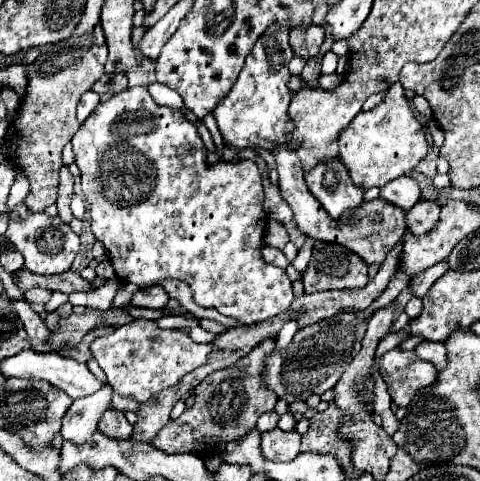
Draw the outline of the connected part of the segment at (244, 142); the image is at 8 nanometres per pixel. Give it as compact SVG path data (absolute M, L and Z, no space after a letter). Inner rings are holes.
M272 24L248 54L246 64L230 94L214 110L214 118L226 146L232 146L236 150L274 150L276 146L286 144L286 136L292 132L292 120L288 120L288 106L292 100L292 90L288 88L292 74L288 70L288 64L292 56L294 52L288 44L288 30Z

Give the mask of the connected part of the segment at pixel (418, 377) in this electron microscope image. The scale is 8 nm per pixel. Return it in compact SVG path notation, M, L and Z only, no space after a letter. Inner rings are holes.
M394 348L384 352L378 362L380 374L388 386L392 402L398 406L408 406L412 396L426 386L436 384L438 370L432 362L418 358L414 352Z

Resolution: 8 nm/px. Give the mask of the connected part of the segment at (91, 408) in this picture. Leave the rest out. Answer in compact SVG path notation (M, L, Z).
M104 386L102 390L74 400L74 404L68 408L62 424L62 438L64 440L74 440L76 444L84 444L88 440L102 414L110 408L110 398L112 398L112 388Z

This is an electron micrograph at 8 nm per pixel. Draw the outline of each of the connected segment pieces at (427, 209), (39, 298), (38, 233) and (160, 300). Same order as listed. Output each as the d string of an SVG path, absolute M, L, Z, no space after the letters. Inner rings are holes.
M418 200L408 212L406 212L406 222L408 222L408 230L412 234L424 234L428 232L440 216L440 206L436 202L428 202L428 200Z
M32 288L32 290L26 290L24 294L26 294L28 302L40 302L40 304L46 304L52 298L52 292L42 290L42 288Z
M18 204L10 212L8 220L8 230L4 238L24 256L24 270L36 272L36 274L62 274L70 270L78 250L80 250L80 236L58 216L56 220L50 218L46 212L32 214L26 204Z
M150 286L148 290L140 290L134 294L132 304L140 308L164 308L168 304L168 294L162 286Z

